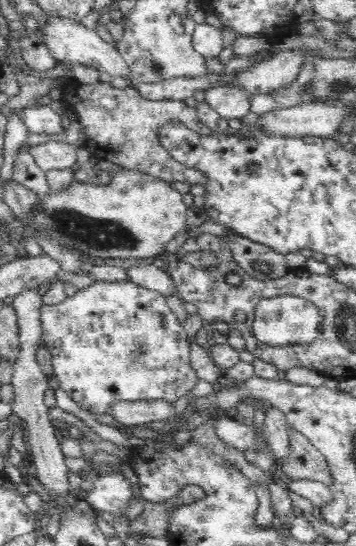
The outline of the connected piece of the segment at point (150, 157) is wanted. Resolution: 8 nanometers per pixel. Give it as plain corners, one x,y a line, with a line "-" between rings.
65,78
65,82
66,84
64,85
64,88
62,88
60,102
63,103
63,105
66,108
72,109
72,112
76,115
76,121
80,125
82,125
86,140
88,140
88,144
92,142
92,144
90,144
90,148
112,148
112,150
92,150
92,152
94,152
93,156
97,160
106,160
106,162
113,162
114,164
118,164
118,166
123,167
124,169
136,170
144,174
151,174
153,177
163,180
164,182
168,182
170,184
173,184
176,181
176,182
184,182
184,184
188,184
188,186
190,187
194,186
194,184
200,184
202,187
204,187
206,182
208,182
208,175
204,174
204,172
202,172
200,169
188,166
174,159
174,157
161,145
161,142
158,140
158,135
157,135
157,128
164,121
169,121
174,119
177,121
182,121
184,125
186,125
190,130
193,130
195,133
198,133
200,136
210,136
212,132
200,120
200,117
198,116
197,113
197,107
190,107
188,106
188,104
186,104
186,102
180,101
178,99
147,99
140,94
140,91
137,89
137,87
127,86
125,88
114,88
114,86
112,86
112,81
110,80
110,78
102,78
97,84
80,84
80,82
77,82
69,78

